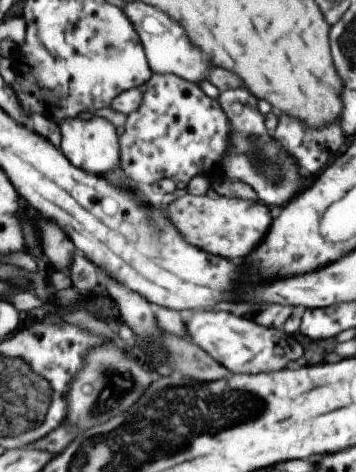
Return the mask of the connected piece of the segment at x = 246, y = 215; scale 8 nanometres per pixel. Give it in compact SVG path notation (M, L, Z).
M185 192L179 193L167 205L166 215L190 245L226 259L242 259L252 253L254 247L264 239L272 221L268 209L260 201L218 195L208 197L206 194L192 196Z

